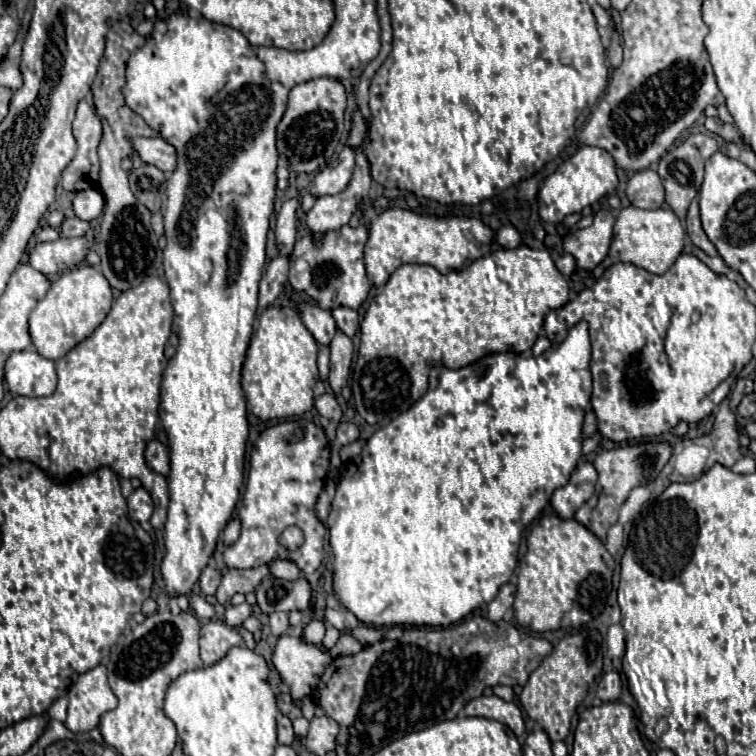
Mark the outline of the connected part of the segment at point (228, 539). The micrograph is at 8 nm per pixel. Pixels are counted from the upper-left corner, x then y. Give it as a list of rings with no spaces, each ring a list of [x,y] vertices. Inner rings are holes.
[[[235,519],[235,521],[231,521],[231,523],[227,524],[225,527],[225,531],[223,531],[223,543],[225,543],[225,547],[229,547],[229,545],[233,545],[235,541],[239,538],[241,531],[241,525],[239,525],[239,521]]]

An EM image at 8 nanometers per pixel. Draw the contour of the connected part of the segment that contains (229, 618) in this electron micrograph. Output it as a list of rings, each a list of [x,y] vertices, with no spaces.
[[[241,603],[241,605],[227,605],[223,621],[225,621],[231,629],[237,629],[237,627],[243,625],[243,621],[245,621],[249,615],[251,615],[251,605],[249,605],[249,603]]]

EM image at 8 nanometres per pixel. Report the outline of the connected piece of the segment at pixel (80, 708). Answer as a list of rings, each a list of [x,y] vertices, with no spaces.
[[[103,665],[79,675],[77,683],[69,689],[67,729],[73,733],[91,731],[97,727],[99,717],[105,711],[115,709],[117,697],[107,683],[107,671]]]

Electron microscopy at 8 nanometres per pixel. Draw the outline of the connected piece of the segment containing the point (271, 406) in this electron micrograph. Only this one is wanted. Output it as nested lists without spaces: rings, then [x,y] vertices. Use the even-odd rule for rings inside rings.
[[[271,305],[255,329],[241,371],[241,385],[251,411],[261,419],[299,417],[313,407],[313,387],[317,381],[317,341],[311,337],[301,317],[291,305]]]

